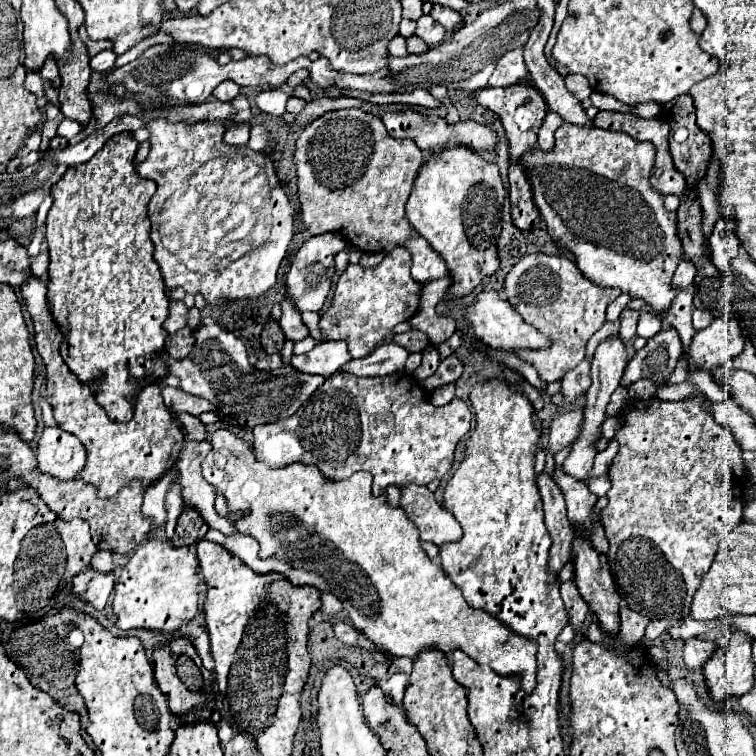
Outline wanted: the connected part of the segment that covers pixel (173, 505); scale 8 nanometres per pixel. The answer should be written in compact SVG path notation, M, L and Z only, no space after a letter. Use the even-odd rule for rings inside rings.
M174 484L172 488L174 492L168 492L166 496L166 510L168 510L168 520L166 520L166 538L170 540L174 536L174 528L176 522L182 514L182 492L180 492L180 484Z

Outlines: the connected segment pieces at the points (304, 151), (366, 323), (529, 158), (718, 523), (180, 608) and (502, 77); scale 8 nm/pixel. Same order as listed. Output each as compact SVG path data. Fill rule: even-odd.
M334 110L314 120L298 138L294 154L298 170L298 198L302 220L310 234L338 232L346 242L362 252L382 252L390 244L408 238L414 230L404 216L404 204L418 174L422 152L412 140L390 138L378 116L364 110Z
M404 246L390 250L374 268L350 264L336 284L332 306L320 318L320 330L326 340L344 340L348 342L352 358L364 358L386 340L396 324L410 320L410 316L418 310L422 294L422 284L410 276L410 264L410 252Z
M564 122L556 130L556 142L550 152L534 146L518 162L524 166L528 182L532 184L534 204L546 224L548 234L556 244L574 254L580 272L594 284L606 288L620 288L634 298L642 298L652 306L654 314L668 310L672 298L678 294L670 282L678 262L682 260L682 242L676 232L676 214L664 208L662 194L650 186L656 150L648 142L636 142L624 132L602 128L586 128ZM588 262L596 276L588 276Z
M658 398L654 400L646 400L646 402L634 402L626 408L624 412L624 426L618 430L616 440L620 442L620 450L610 466L610 480L612 480L612 488L606 494L608 496L608 506L602 510L602 524L606 530L606 538L610 542L610 552L608 552L608 562L610 562L610 570L612 576L616 580L618 592L622 596L622 600L634 608L638 614L650 618L650 620L678 620L690 614L690 604L692 604L692 596L698 590L702 576L706 574L706 570L710 568L714 554L718 550L718 544L724 536L728 536L742 520L742 506L744 506L744 486L746 486L746 470L744 470L744 460L742 460L742 450L736 444L736 440L732 438L730 430L724 430L708 412L704 412L704 398L694 398L690 402L658 402Z
M148 540L146 544L140 544L120 574L116 572L112 602L114 614L118 618L116 626L120 630L146 628L166 636L176 634L184 622L196 616L198 586L202 582L204 578L198 568L194 546L176 548L164 540Z
M524 46L512 50L512 52L506 52L498 62L496 62L496 68L488 80L488 86L496 88L508 88L512 84L528 84L528 86L534 86L534 80L530 76L530 70L526 68L524 64Z

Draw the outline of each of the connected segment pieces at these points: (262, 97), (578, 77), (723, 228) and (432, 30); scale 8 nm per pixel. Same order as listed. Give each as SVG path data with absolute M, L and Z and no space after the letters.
M272 88L266 92L260 92L256 96L256 104L262 112L268 112L272 116L282 116L286 112L286 102L288 102L288 94L282 92L280 88Z
M572 74L572 76L566 76L566 86L570 88L570 92L580 98L580 100L586 100L590 94L592 94L592 88L588 84L588 80L582 76L582 74Z
M718 218L712 236L708 238L712 250L712 262L718 266L722 274L732 270L732 260L738 256L740 250L740 242L734 234L734 228L736 228L734 222L728 222L726 218Z
M422 16L422 18L418 18L416 36L420 36L426 44L430 44L430 46L440 44L440 42L444 40L444 34L446 34L444 26L438 24L432 16Z

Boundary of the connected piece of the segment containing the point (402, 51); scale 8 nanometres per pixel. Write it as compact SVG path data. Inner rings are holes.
M396 36L396 38L390 42L388 50L390 50L390 54L392 54L392 56L398 56L398 58L408 56L408 50L406 50L406 40L404 40L404 38L400 38L400 36Z

